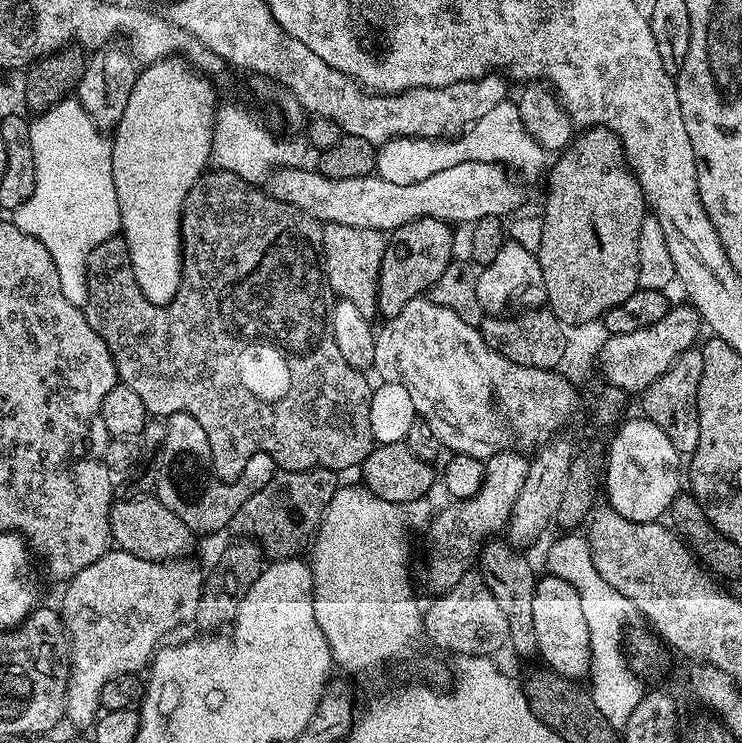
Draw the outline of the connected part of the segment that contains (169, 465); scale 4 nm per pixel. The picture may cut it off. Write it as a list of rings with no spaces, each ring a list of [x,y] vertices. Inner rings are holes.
[[[172,412],[166,423],[168,425],[164,428],[164,441],[160,444],[160,457],[156,460],[156,472],[154,471],[156,499],[162,502],[162,506],[166,506],[166,510],[178,514],[178,518],[186,522],[193,534],[227,529],[234,514],[238,514],[242,502],[246,502],[246,498],[262,490],[262,486],[274,478],[278,470],[274,458],[265,452],[254,454],[250,462],[246,462],[244,472],[237,480],[225,482],[218,479],[212,471],[210,442],[206,442],[202,425],[185,412]]]

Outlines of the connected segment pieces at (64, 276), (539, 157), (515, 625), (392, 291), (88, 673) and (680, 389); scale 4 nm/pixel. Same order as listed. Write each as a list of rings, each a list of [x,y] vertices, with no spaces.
[[[69,98],[39,113],[30,123],[34,146],[34,194],[10,216],[13,224],[38,238],[54,260],[66,302],[83,308],[88,300],[88,259],[94,246],[120,232],[118,194],[114,190],[111,139],[86,114],[79,100]]]
[[[507,99],[494,106],[494,110],[489,110],[483,118],[478,118],[478,122],[459,138],[423,140],[417,136],[400,136],[397,140],[388,140],[379,145],[378,175],[386,178],[386,182],[413,184],[416,180],[430,178],[430,174],[438,174],[438,170],[458,166],[467,160],[481,160],[486,164],[532,172],[543,164],[544,159],[544,149],[534,142],[534,138],[530,138],[530,134],[526,134],[526,126],[522,126],[518,106]]]
[[[492,538],[479,549],[478,571],[481,580],[494,594],[502,614],[506,614],[506,622],[510,626],[510,648],[520,656],[537,655],[536,639],[534,638],[534,590],[538,572],[532,569],[532,564],[523,556],[523,551],[517,550],[507,539]]]
[[[423,216],[406,226],[398,226],[387,237],[382,254],[382,270],[378,278],[376,307],[381,317],[398,314],[406,302],[423,297],[446,274],[446,266],[453,263],[453,225],[447,220]]]
[[[109,550],[105,552],[102,558],[98,558],[98,562],[94,562],[90,566],[86,566],[86,570],[82,570],[78,575],[73,576],[67,581],[64,597],[58,603],[58,611],[62,619],[64,619],[64,631],[68,633],[68,643],[70,645],[70,671],[68,674],[68,693],[66,694],[66,706],[64,707],[64,715],[67,723],[72,724],[88,724],[91,725],[97,719],[98,713],[101,711],[100,695],[102,694],[102,686],[106,686],[106,682],[110,682],[110,678],[118,678],[118,674],[136,674],[141,670],[147,669],[150,661],[157,651],[160,639],[167,634],[171,628],[176,628],[179,624],[195,621],[196,611],[198,610],[198,600],[202,596],[205,573],[199,572],[192,564],[187,564],[187,559],[179,560],[144,560],[141,556],[135,556],[129,552],[121,552],[119,550]]]
[[[693,346],[642,393],[643,415],[666,432],[666,438],[674,442],[681,454],[691,454],[698,446],[698,382],[702,382],[702,354],[699,347]]]

